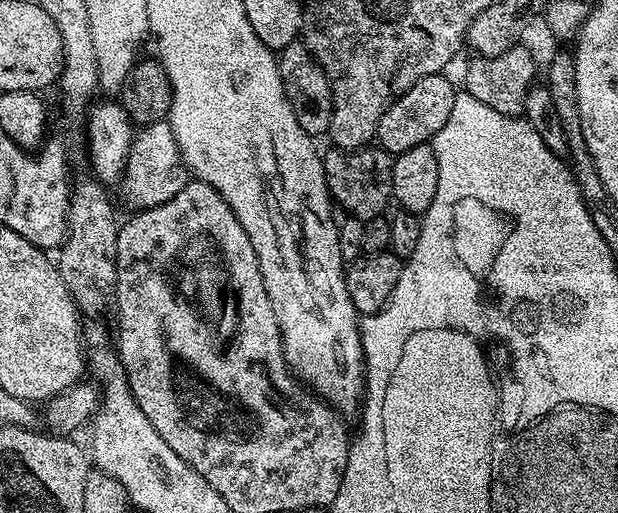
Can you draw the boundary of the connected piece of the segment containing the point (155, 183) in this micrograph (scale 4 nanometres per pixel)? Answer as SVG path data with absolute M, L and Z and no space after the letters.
M168 120L155 121L143 126L133 136L132 146L121 173L118 188L133 206L133 210L158 207L158 203L166 203L166 199L174 199L182 187L190 179L188 168L184 165L182 155L178 151L178 143L174 139L174 131Z

